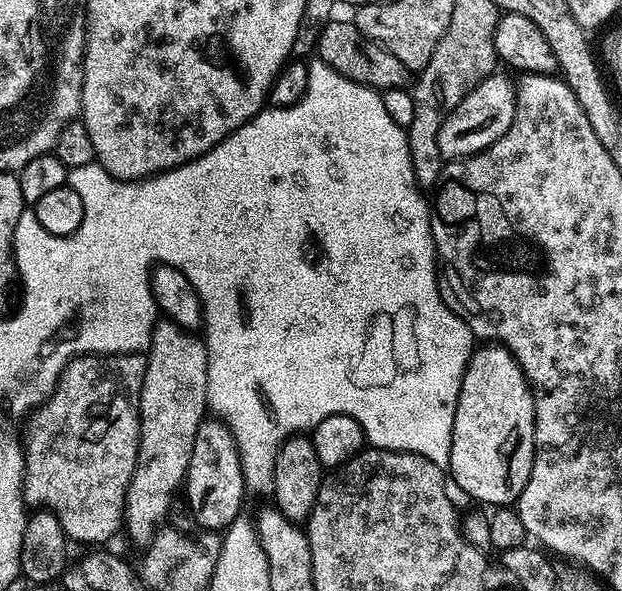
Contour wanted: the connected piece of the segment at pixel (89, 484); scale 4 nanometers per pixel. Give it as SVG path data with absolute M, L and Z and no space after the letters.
M140 352L115 353L112 355L86 355L75 359L66 366L61 373L61 380L57 382L56 391L51 394L42 405L28 418L27 436L24 438L25 446L25 484L23 492L25 503L29 507L44 507L46 510L57 514L59 523L63 527L66 538L70 542L82 541L85 547L101 547L118 532L123 529L125 516L125 496L129 490L129 484L135 471L137 462L137 448L139 447L139 435L141 434L141 412L139 411L139 395L143 387L143 375L145 374L145 357Z

